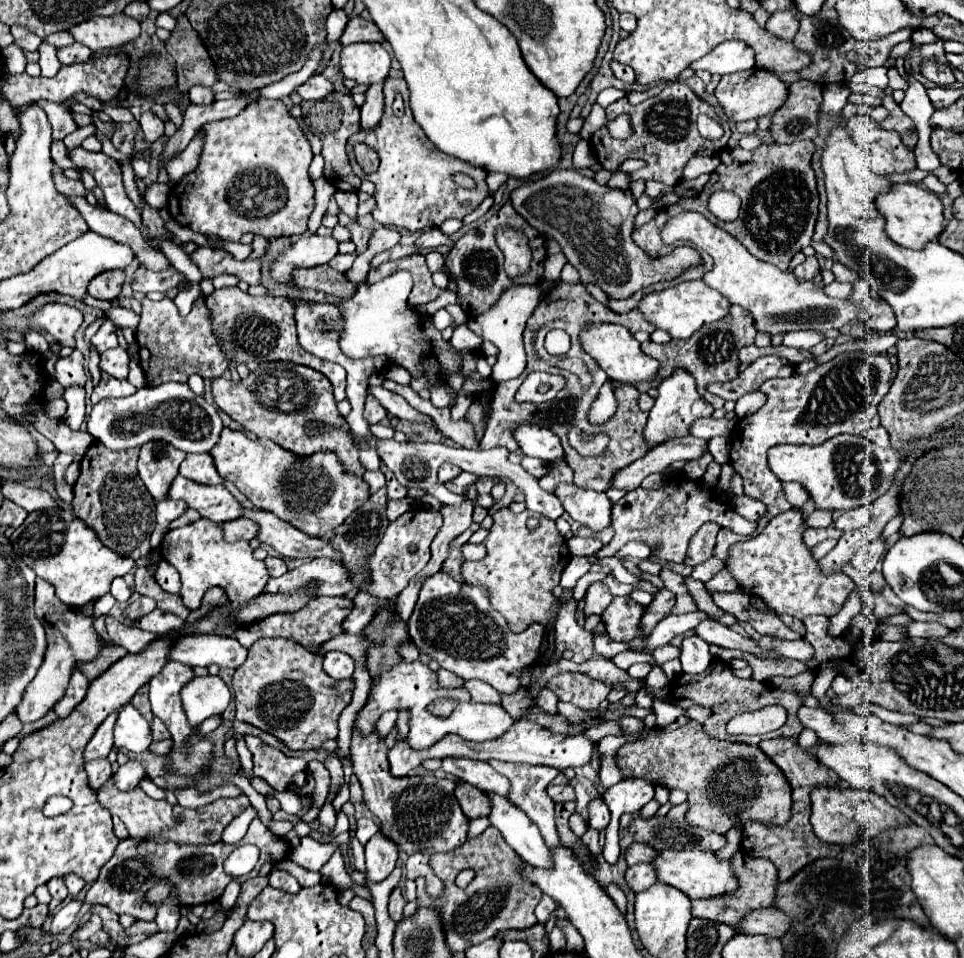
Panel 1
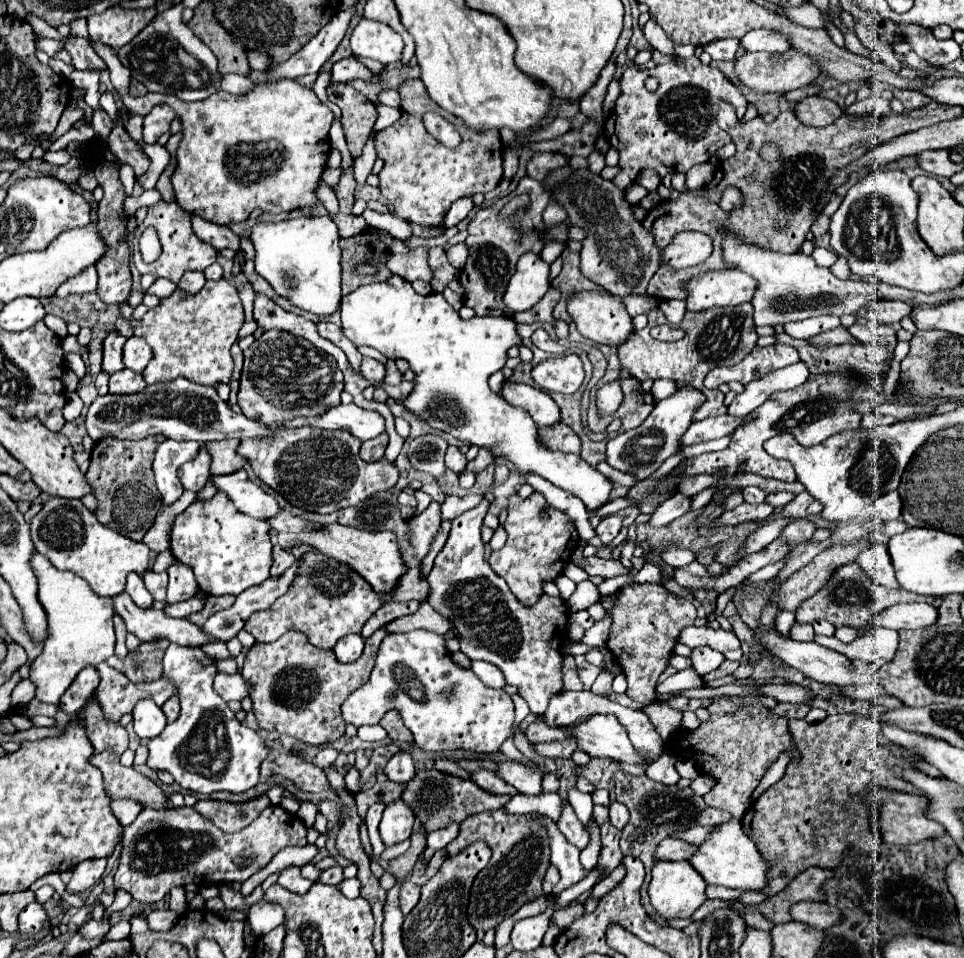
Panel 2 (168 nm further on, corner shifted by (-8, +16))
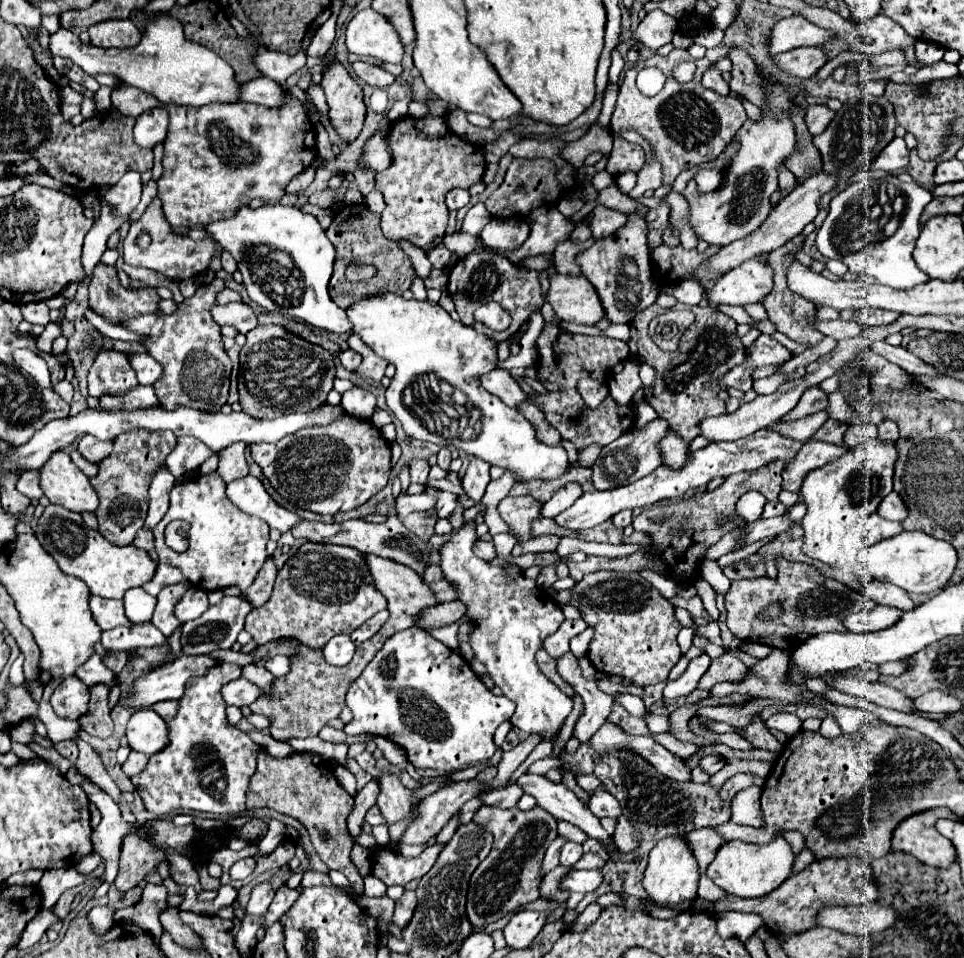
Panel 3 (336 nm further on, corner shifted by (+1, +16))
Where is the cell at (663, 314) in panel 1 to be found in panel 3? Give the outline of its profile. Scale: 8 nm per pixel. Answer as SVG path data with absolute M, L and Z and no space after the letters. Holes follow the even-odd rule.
M751 258L727 272L707 294L719 304L751 304L761 302L773 290L773 268L761 258Z

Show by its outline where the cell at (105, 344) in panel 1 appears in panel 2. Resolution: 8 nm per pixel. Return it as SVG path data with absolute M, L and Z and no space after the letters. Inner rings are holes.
M116 328L108 332L108 336L102 342L102 354L104 354L102 370L104 372L114 374L114 372L124 368L124 364L122 364L122 346L124 346L124 342L126 342L126 338Z

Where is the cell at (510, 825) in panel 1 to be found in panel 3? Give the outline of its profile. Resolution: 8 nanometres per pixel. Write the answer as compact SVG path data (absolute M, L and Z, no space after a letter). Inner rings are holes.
M577 870L569 872L565 878L561 878L559 886L563 886L567 892L595 892L603 882L601 870Z

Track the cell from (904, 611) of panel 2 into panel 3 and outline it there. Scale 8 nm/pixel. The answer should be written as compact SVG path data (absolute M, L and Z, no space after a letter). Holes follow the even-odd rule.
M873 606L867 612L857 612L851 614L843 620L843 626L849 632L877 632L883 628L893 626L903 612L897 608L887 608L887 606Z

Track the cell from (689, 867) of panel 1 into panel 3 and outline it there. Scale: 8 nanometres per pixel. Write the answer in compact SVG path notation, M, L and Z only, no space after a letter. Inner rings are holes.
M775 836L775 840L771 840L765 846L729 840L725 846L717 850L715 860L707 868L707 876L727 894L735 894L741 898L759 898L773 892L789 878L793 862L795 854L791 852L791 846L785 842L783 836Z

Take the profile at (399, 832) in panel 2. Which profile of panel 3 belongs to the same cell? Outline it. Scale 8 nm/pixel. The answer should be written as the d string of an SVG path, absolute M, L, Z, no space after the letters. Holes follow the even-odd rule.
M383 772L377 778L377 782L379 782L379 790L381 790L377 796L377 806L381 808L381 814L387 820L387 826L401 820L403 816L407 816L413 796L423 798L423 796L437 792L441 788L441 784L429 784L417 792L411 792L401 784L399 776L393 772Z

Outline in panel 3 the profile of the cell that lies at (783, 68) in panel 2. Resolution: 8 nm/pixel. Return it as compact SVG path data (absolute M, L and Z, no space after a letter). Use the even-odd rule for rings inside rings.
M801 46L801 48L775 56L775 60L787 74L797 76L797 78L811 78L829 58L821 48Z

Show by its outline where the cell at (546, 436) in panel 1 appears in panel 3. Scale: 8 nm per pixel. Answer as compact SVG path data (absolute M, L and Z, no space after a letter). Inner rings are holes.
M495 368L495 370L487 372L487 374L483 374L479 378L479 382L487 392L501 398L507 406L515 408L517 404L521 404L527 398L527 394L519 388L519 384L511 378L511 374L507 370Z

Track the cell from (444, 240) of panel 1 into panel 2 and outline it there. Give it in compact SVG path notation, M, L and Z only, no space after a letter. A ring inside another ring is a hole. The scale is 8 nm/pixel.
M460 198L460 200L456 200L456 202L450 206L448 214L444 216L442 226L444 226L444 228L452 228L452 226L456 226L458 222L462 222L462 220L470 214L472 208L474 208L472 198Z

